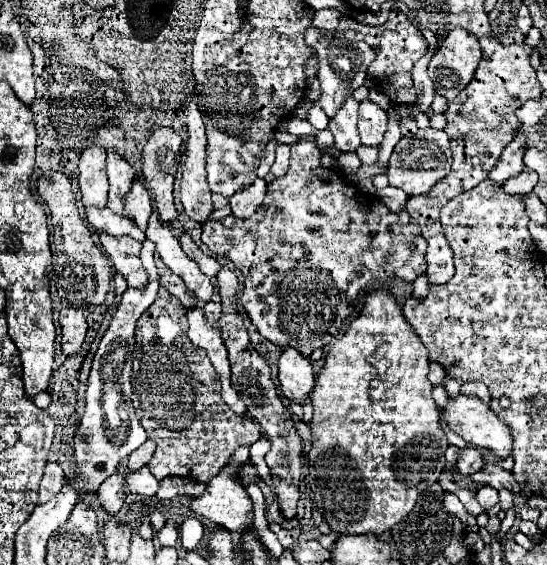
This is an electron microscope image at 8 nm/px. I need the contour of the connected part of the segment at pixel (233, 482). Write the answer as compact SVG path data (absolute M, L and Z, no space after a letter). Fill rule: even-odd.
M232 460L232 464L228 464L218 476L214 476L214 480L208 482L206 492L200 498L194 498L194 502L190 504L190 508L198 514L202 514L204 518L232 530L232 532L244 532L254 524L254 502L250 498L250 494L246 492L246 488L240 484L238 472L244 466L242 460Z

